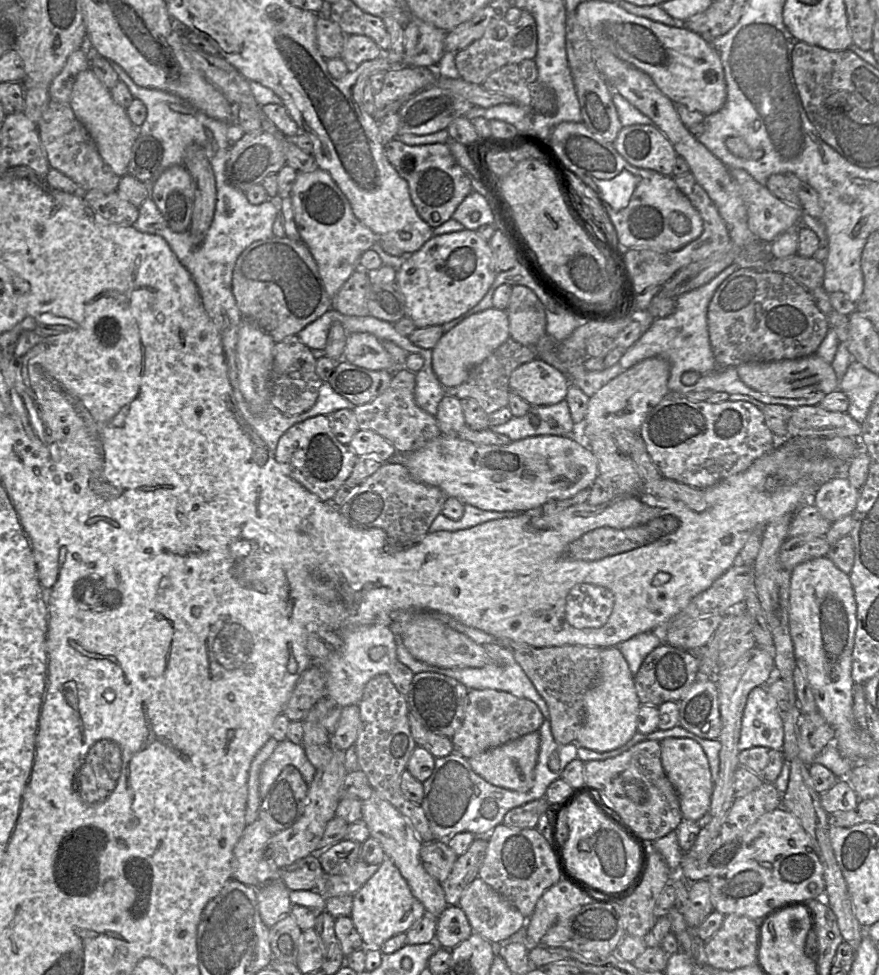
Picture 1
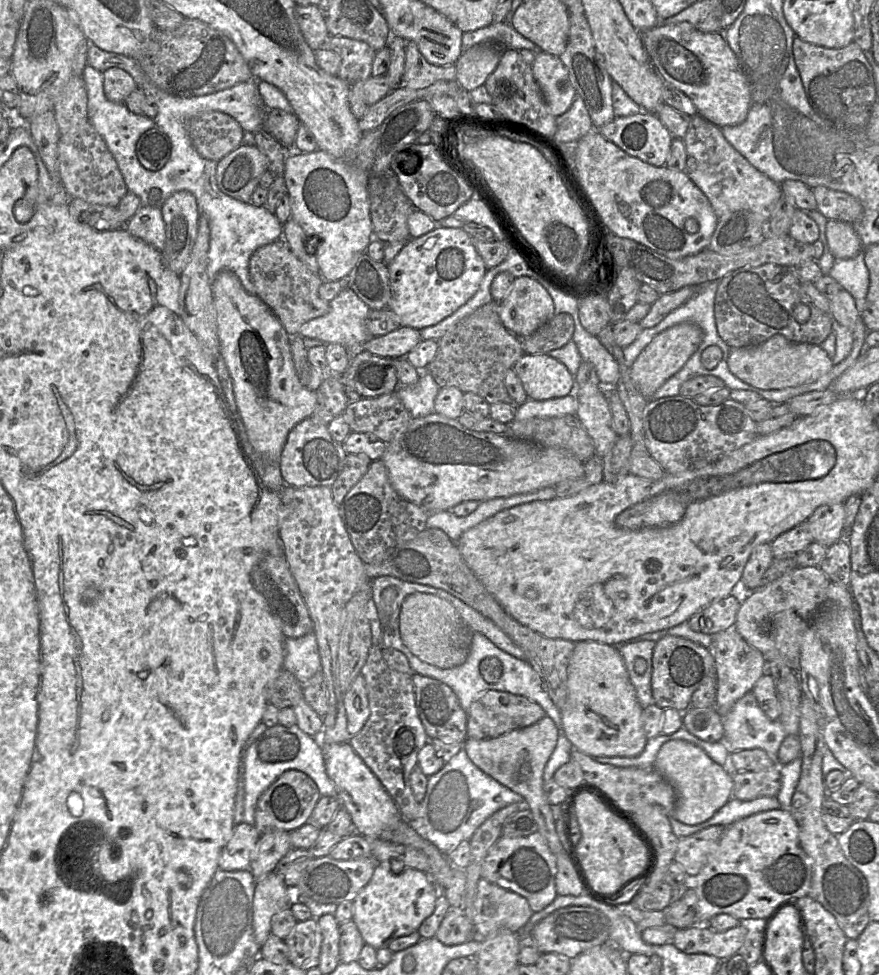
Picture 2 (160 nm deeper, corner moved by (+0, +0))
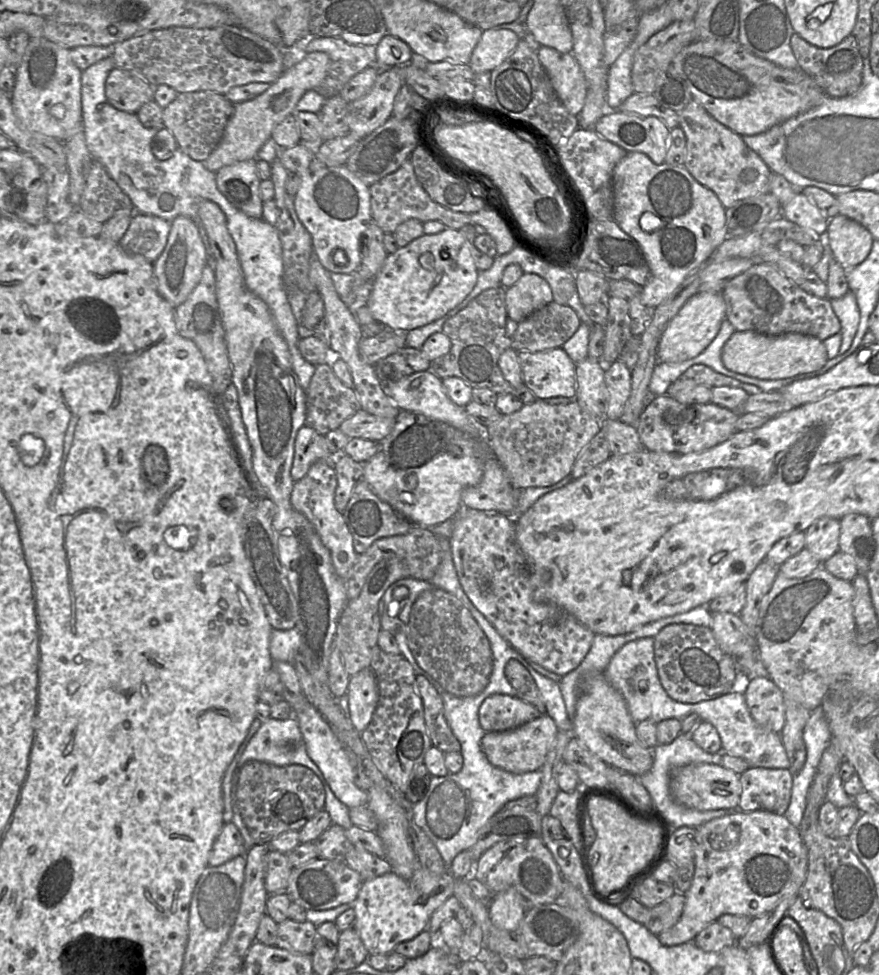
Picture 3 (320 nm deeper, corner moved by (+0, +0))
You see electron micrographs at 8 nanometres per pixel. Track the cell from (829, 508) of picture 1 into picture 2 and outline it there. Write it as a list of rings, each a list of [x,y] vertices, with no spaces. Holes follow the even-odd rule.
[[[844,503],[819,506],[807,520],[814,541],[830,547],[844,539],[844,519]]]

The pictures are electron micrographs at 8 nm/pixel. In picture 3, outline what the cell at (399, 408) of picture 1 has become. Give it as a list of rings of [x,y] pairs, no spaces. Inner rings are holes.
[[[360,409],[338,429],[350,439],[362,438],[379,443],[392,431],[395,422],[395,419],[378,417]]]

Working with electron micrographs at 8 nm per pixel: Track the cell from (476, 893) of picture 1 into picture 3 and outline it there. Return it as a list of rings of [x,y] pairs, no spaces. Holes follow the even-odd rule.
[[[419,867],[410,881],[391,871],[371,880],[363,881],[358,896],[353,903],[355,921],[353,928],[360,936],[368,955],[389,955],[395,947],[427,930],[430,918],[445,901],[453,895],[456,879],[465,879],[474,895],[485,904],[494,897],[484,884],[473,876],[455,878],[451,872],[434,875]]]

